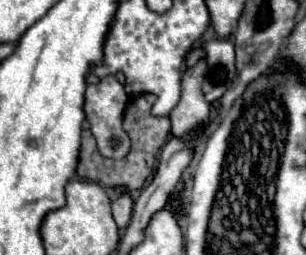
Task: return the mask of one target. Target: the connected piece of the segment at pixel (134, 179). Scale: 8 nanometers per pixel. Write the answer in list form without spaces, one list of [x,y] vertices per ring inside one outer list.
[[[154,95],[130,97],[126,113],[124,113],[124,129],[132,139],[132,149],[124,159],[120,159],[120,161],[104,159],[96,149],[94,137],[88,131],[82,135],[82,149],[80,149],[80,163],[78,163],[80,179],[88,179],[88,181],[94,181],[94,183],[100,183],[106,187],[126,187],[126,189],[140,189],[144,185],[144,181],[148,179],[148,175],[154,169],[156,155],[160,153],[160,145],[164,145],[168,141],[168,133],[170,133],[168,117],[154,117],[150,113],[154,99],[156,99]]]

